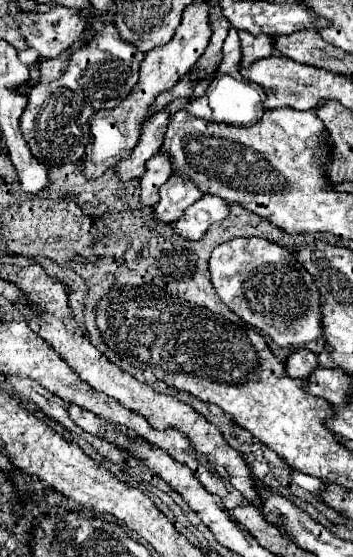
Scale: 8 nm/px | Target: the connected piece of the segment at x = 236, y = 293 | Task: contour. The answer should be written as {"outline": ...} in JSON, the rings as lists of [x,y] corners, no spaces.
{"outline":[[[235,238],[231,242],[219,244],[209,260],[211,282],[229,310],[241,316],[249,326],[253,326],[259,334],[269,336],[277,346],[291,346],[299,348],[305,342],[323,336],[321,326],[321,296],[315,286],[313,276],[301,268],[301,264],[293,258],[293,252],[287,248],[277,246],[275,242],[261,240],[261,238]]]}

